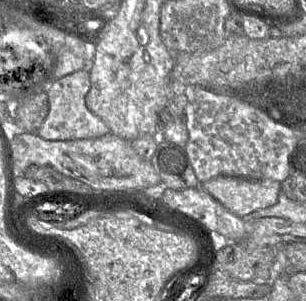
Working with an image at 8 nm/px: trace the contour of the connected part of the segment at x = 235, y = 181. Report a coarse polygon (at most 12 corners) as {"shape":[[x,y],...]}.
{"shape":[[218,176],[200,185],[241,218],[276,204],[281,183]]}

